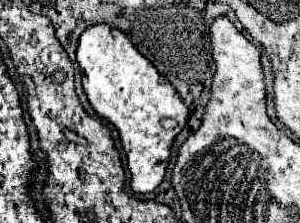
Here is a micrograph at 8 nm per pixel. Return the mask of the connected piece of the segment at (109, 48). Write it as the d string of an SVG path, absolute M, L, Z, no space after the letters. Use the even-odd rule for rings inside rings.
M107 24L89 26L77 46L77 62L81 66L83 90L93 110L111 122L121 138L131 172L131 190L137 194L153 192L165 176L169 162L169 148L175 136L183 130L187 120L187 106L175 92L171 82L157 72L157 68L137 52L131 40ZM161 118L171 118L173 128L165 130Z

